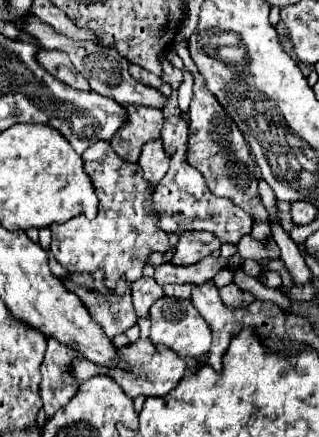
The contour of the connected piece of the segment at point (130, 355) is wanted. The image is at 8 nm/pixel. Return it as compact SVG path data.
M138 340L134 344L118 348L118 358L128 364L126 370L118 368L118 366L116 368L98 366L98 364L86 360L86 358L76 360L76 362L72 362L72 378L76 378L76 382L84 382L92 376L104 374L104 376L110 376L130 398L136 398L140 394L144 394L144 396L164 396L180 382L186 368L190 368L190 366L196 368L200 364L196 358L178 358L176 352L168 350L166 346L156 346L150 340Z

